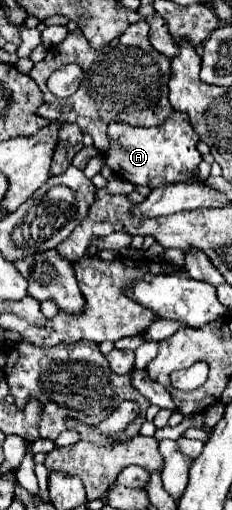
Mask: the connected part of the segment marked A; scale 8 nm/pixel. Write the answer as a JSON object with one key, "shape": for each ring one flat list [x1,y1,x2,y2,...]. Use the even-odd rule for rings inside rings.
{"shape":[[174,113,162,127,154,129,110,123,108,135,112,139,112,149,106,155,106,165,130,183,142,183,150,187,150,183,188,183,196,179,194,169,202,163,202,153,196,149,200,137,194,133,194,127,186,113]]}

